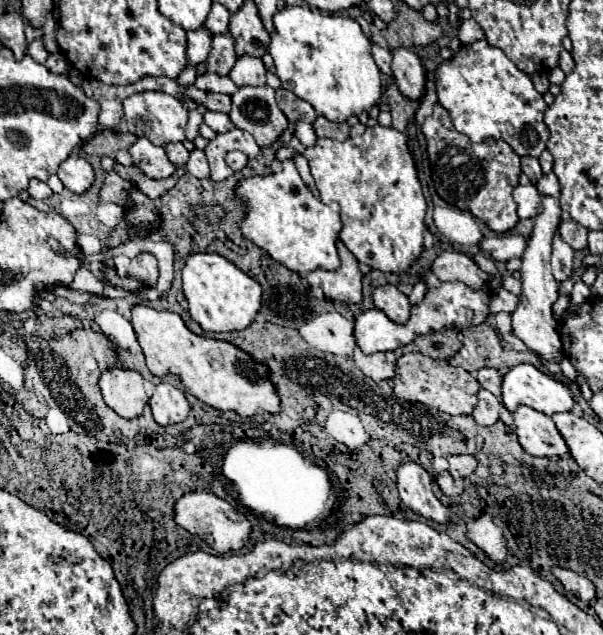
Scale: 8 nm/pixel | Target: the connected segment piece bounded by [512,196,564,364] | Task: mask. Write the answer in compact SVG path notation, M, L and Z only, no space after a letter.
M544 196L542 198L544 210L534 218L534 228L528 238L528 248L524 250L522 256L522 294L520 294L520 304L512 312L512 334L520 338L528 350L538 354L544 362L556 362L560 364L562 360L562 344L560 344L560 334L558 334L558 322L552 316L552 304L558 298L558 282L552 276L550 270L550 252L552 252L552 236L556 234L556 228L561 222L561 207L558 198Z

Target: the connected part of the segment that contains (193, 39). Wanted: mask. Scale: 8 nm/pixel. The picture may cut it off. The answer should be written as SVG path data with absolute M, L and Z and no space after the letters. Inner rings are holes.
M204 28L188 32L188 44L186 44L188 66L198 66L200 62L204 62L210 52L210 44L212 44L212 36Z

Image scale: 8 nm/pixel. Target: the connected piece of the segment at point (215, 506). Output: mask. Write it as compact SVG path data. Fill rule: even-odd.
M190 492L184 494L176 502L176 524L186 528L190 534L200 536L208 546L212 546L216 552L230 552L230 550L240 550L248 544L250 540L250 530L252 524L250 520L240 514L234 506L230 506L226 500L210 494L210 492Z

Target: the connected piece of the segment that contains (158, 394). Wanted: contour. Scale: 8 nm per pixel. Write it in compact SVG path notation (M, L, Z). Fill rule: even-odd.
M158 384L156 386L156 390L150 398L150 408L152 408L154 420L160 426L184 422L190 412L190 404L188 404L184 392L174 388L172 384Z

